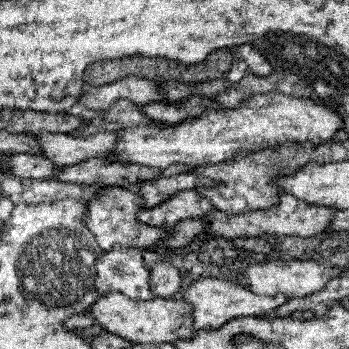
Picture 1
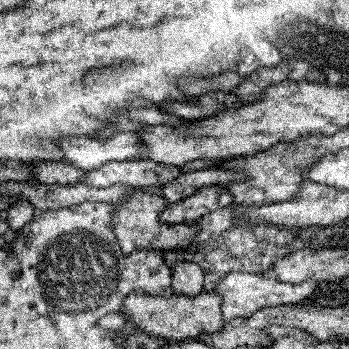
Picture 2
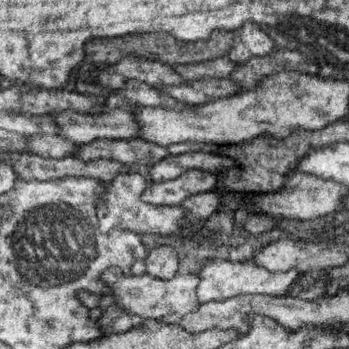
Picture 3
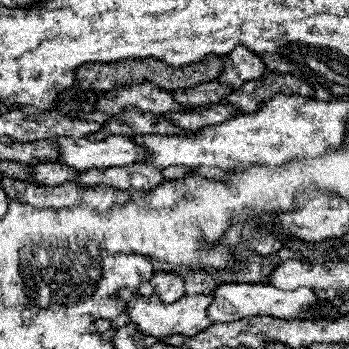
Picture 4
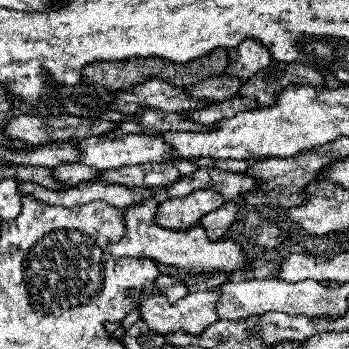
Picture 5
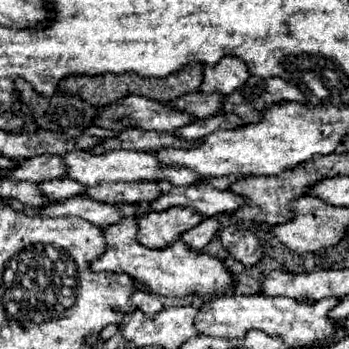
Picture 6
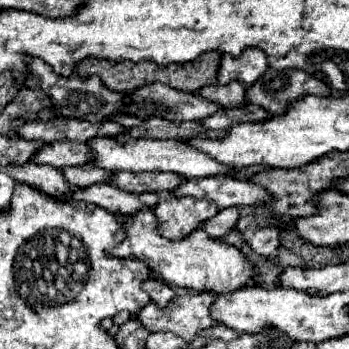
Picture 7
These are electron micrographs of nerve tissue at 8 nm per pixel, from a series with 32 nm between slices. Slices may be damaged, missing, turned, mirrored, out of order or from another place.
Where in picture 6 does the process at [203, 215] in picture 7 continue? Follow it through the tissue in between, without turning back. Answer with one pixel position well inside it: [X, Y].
[158, 230]

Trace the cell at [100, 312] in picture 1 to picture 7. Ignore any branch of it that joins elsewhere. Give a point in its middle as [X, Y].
[187, 315]

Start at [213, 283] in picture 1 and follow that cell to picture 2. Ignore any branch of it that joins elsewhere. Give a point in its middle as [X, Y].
[244, 294]

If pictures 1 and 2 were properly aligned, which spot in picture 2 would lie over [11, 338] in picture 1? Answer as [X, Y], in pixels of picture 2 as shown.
[39, 345]

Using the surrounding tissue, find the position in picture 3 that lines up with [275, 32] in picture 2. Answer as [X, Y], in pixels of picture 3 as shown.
[271, 24]

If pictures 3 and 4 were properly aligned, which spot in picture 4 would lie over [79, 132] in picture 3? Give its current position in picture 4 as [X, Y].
[71, 158]

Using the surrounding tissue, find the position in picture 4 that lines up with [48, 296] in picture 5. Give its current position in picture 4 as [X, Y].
[43, 291]

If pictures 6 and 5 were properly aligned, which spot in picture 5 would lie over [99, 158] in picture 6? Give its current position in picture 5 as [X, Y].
[122, 143]

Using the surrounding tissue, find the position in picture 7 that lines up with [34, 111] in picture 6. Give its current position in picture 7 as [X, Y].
[53, 95]

